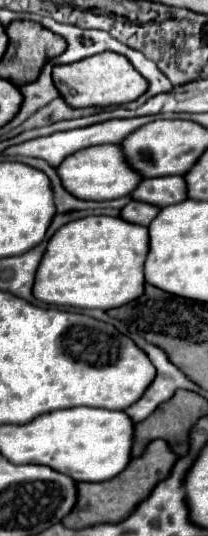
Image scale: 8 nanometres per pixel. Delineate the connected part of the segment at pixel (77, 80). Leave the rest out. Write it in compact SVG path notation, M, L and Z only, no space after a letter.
M101 52L73 64L53 66L53 84L71 108L103 108L111 104L127 104L137 100L147 90L147 80L131 66L125 56L115 52Z

